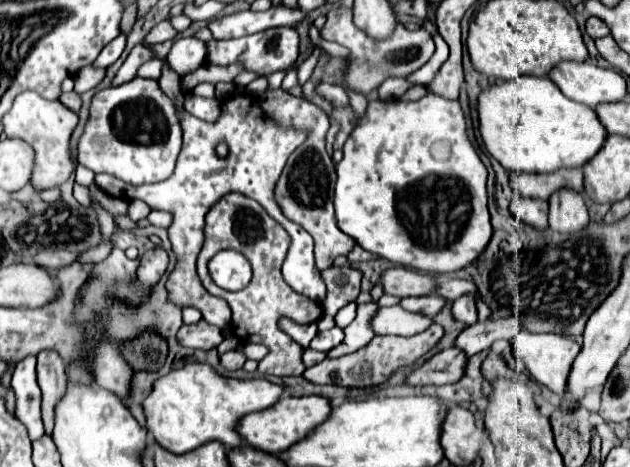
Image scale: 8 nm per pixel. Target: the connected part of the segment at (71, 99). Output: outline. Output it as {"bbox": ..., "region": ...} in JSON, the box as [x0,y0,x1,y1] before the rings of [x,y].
{"bbox":[61,92,81,112],"region":[[[65,92],[65,94],[61,94],[61,102],[67,106],[67,108],[71,108],[73,112],[79,112],[79,108],[81,108],[81,96],[77,94],[77,92]]]}

